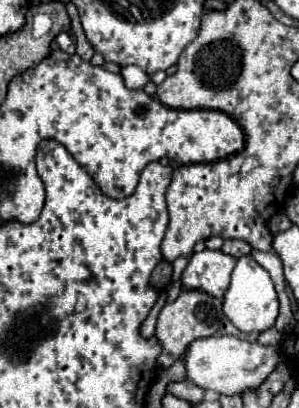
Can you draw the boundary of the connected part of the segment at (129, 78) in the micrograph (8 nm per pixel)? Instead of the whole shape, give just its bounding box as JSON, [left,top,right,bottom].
[120,66,148,90]

